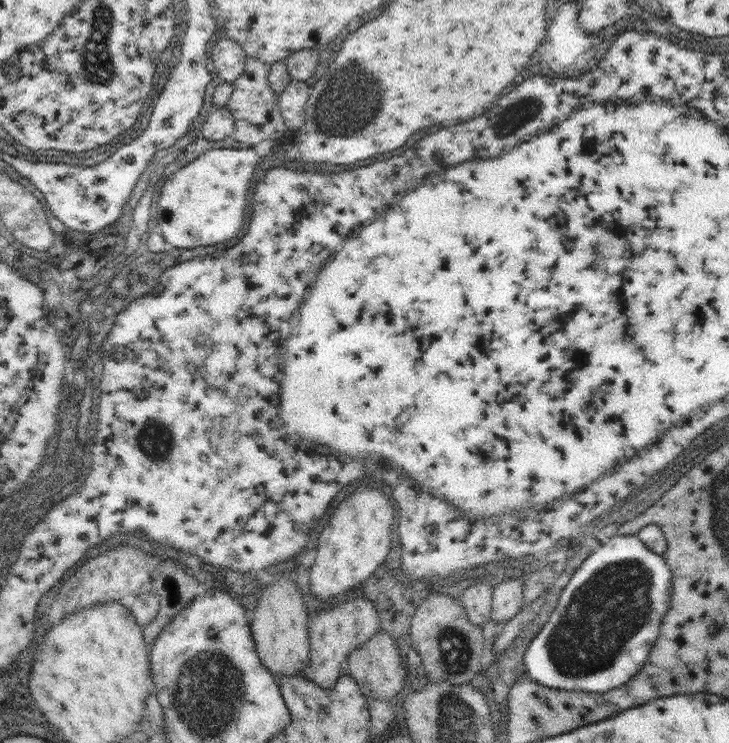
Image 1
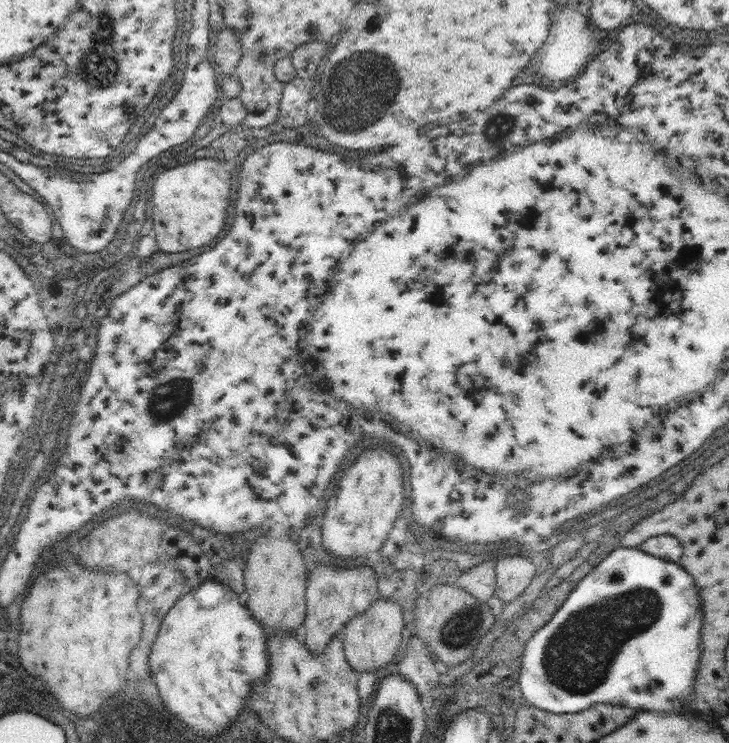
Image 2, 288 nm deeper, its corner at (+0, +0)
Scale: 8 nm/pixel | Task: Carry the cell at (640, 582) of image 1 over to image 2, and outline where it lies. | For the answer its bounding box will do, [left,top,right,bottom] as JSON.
[519,548,701,714]

